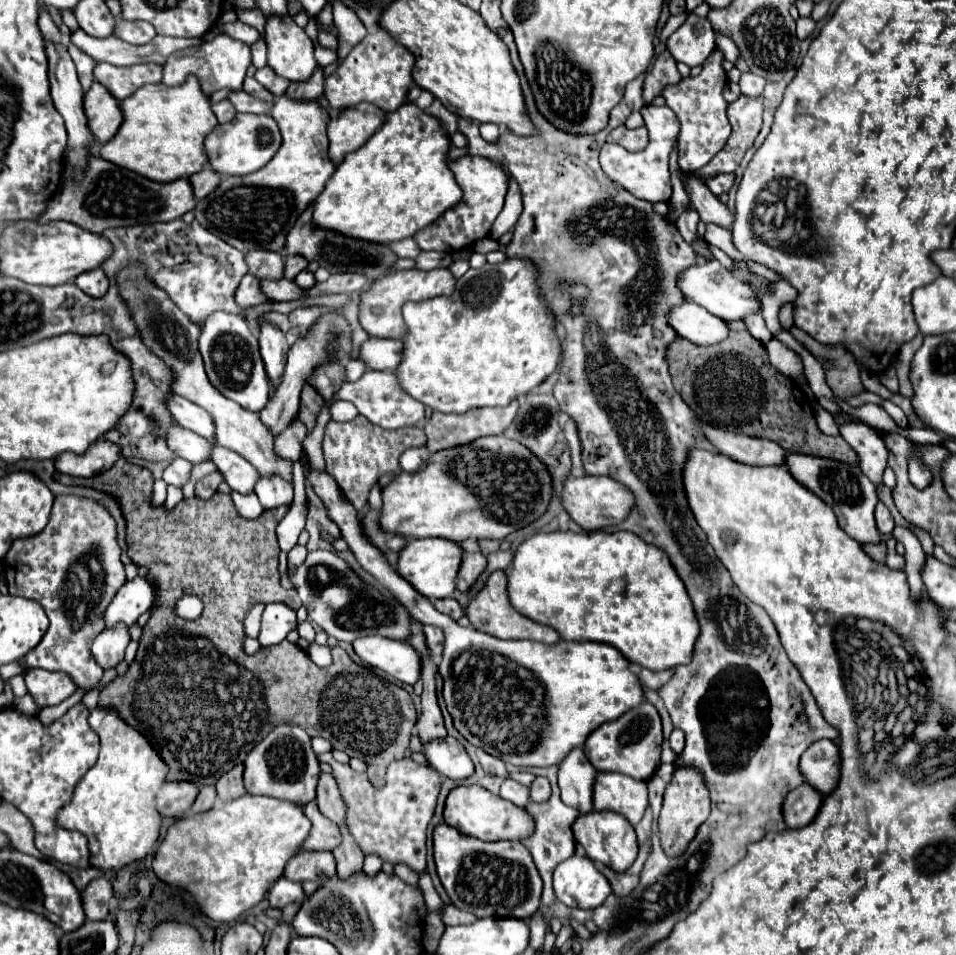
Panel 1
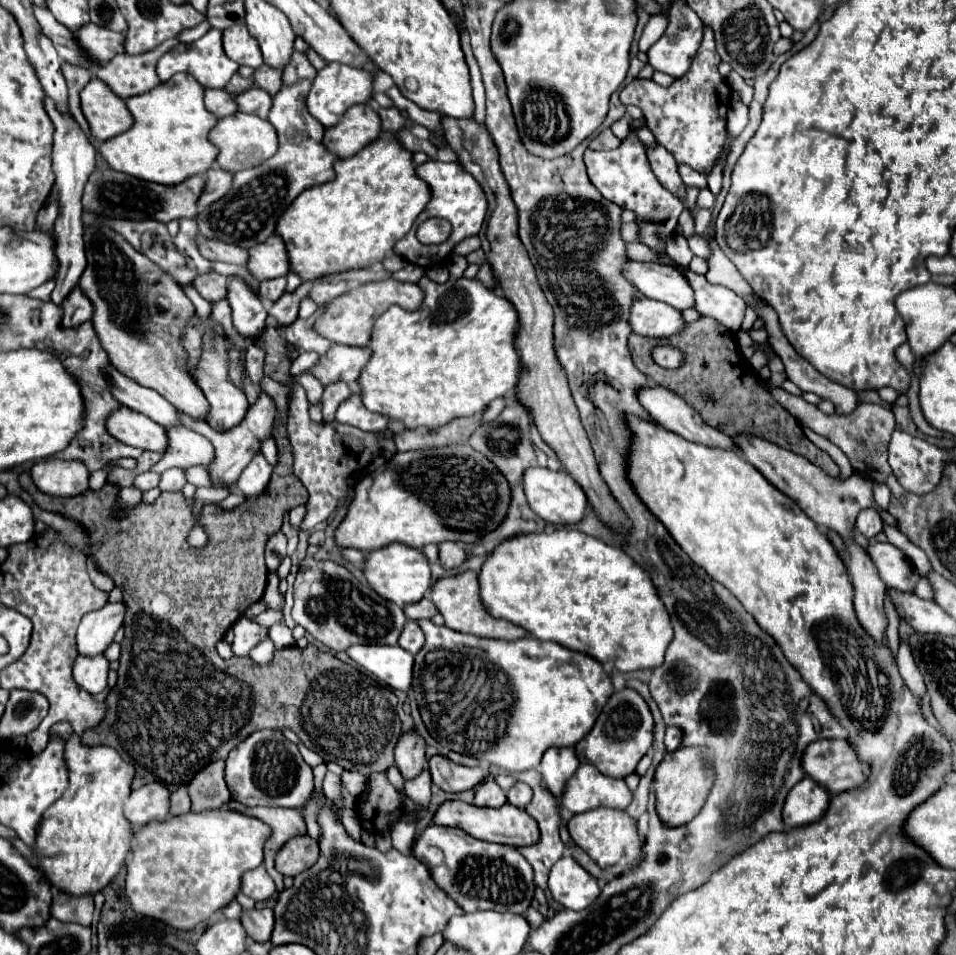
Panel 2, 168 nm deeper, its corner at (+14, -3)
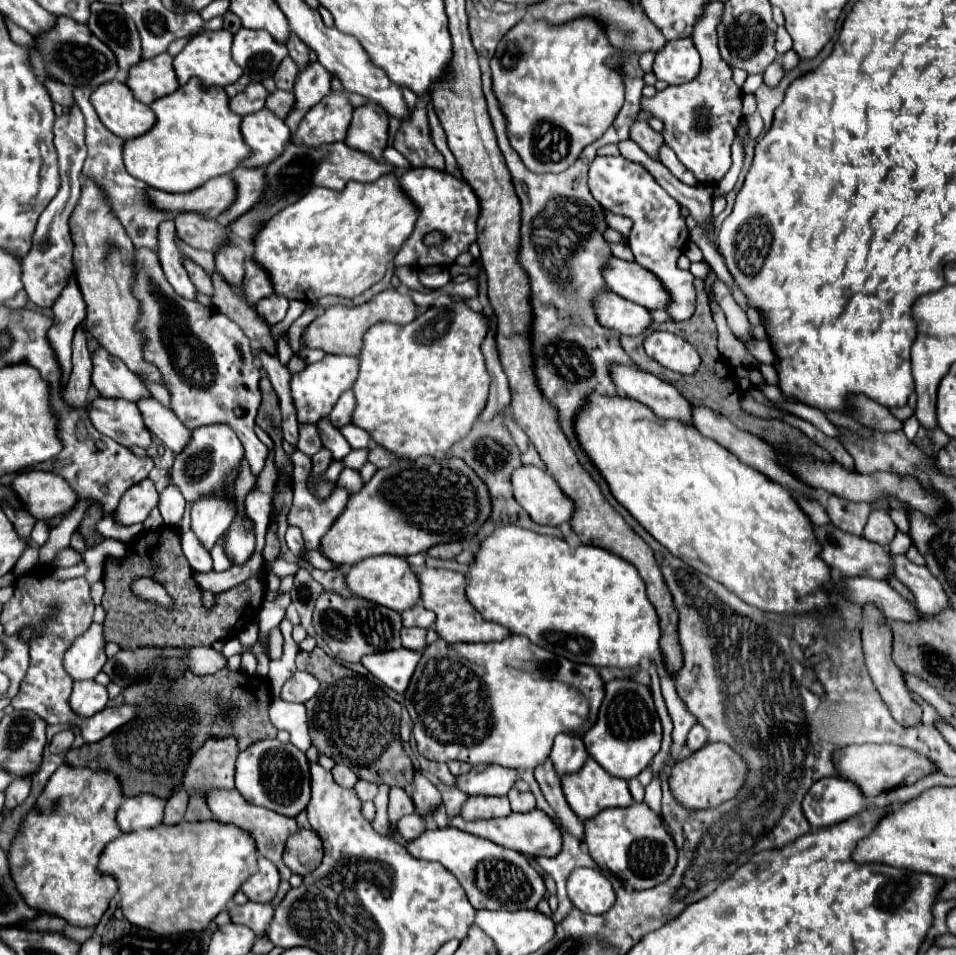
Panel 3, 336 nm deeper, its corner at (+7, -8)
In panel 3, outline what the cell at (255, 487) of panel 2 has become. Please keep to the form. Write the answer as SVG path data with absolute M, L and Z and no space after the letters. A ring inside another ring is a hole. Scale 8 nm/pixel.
M152 248L134 250L132 296L140 300L136 330L144 334L144 360L154 364L170 392L172 412L188 430L210 424L228 424L240 438L252 474L264 468L268 448L254 434L254 418L260 406L260 368L254 364L250 340L228 320L228 316L206 308L196 300L184 300L170 288L158 252Z

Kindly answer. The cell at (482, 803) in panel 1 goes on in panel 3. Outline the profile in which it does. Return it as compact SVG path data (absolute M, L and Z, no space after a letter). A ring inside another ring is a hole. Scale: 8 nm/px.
M534 808L526 814L510 814L506 818L492 818L492 820L476 820L476 822L464 822L460 816L454 816L450 826L464 830L464 832L472 832L476 836L488 838L500 846L508 846L512 850L518 850L526 856L556 856L556 852L560 852L560 844L562 844L562 832L560 826L542 810Z

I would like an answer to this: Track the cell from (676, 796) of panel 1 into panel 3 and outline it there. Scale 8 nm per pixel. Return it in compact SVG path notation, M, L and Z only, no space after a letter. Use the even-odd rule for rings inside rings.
M714 742L714 744L706 744L704 748L694 752L690 758L680 760L680 764L676 764L672 768L670 788L676 796L676 800L690 810L714 808L726 800L734 798L736 792L740 792L746 774L748 774L748 766L746 766L744 758L740 754L736 754L728 744Z

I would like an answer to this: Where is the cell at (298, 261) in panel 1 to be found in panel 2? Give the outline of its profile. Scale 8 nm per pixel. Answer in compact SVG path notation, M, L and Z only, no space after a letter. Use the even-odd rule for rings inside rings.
M277 277L277 279L267 279L265 283L259 283L259 295L263 299L269 299L269 301L275 301L283 295L285 291L285 285L287 285L287 277Z

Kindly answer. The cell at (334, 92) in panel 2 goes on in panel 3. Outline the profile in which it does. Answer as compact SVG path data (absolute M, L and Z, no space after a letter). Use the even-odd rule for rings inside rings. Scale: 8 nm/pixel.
M330 92L302 118L298 130L290 136L290 142L304 144L308 148L344 142L352 120L352 110L354 108L348 102L348 92Z

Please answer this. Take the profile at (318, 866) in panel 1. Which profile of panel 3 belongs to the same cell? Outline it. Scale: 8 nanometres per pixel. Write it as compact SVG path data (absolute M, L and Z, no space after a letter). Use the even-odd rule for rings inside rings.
M298 830L286 842L284 864L300 876L306 876L322 862L322 840L314 830Z

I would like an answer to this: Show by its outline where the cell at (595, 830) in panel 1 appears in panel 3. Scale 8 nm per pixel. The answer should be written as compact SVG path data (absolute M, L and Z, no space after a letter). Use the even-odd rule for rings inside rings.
M634 802L626 808L606 808L586 822L584 842L600 868L608 868L636 890L648 890L668 880L678 860L672 836L666 832L662 818L652 812L646 802Z

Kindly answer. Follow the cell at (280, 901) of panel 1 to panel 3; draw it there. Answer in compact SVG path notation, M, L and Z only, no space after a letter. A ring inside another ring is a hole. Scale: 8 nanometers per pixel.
M258 856L256 860L256 872L248 876L248 880L242 884L242 892L252 902L272 902L276 896L280 884L278 868L264 856Z

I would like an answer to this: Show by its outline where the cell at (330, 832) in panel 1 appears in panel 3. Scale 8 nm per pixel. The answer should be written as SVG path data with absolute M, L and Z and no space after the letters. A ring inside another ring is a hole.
M210 788L204 792L206 794L206 802L208 802L208 808L210 812L222 822L222 824L234 824L238 826L240 830L246 830L254 842L256 842L256 848L258 852L272 860L278 870L280 870L280 860L282 860L282 852L284 852L284 844L288 840L288 836L292 836L298 826L296 826L296 820L294 818L286 818L286 816L280 816L272 810L264 810L260 806L254 806L254 804L248 804L244 800L244 796L240 796L240 792L236 790L220 790L220 788Z

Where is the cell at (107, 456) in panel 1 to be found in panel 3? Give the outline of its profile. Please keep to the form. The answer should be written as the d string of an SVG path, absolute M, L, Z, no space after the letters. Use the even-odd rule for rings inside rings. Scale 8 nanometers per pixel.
M22 472L12 482L12 490L22 502L24 510L36 520L50 520L64 514L76 504L76 494L68 488L62 476L52 472Z

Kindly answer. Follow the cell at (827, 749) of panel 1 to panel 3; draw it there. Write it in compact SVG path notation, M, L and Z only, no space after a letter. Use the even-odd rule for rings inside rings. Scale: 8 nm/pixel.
M864 744L864 746L842 748L834 754L834 764L840 774L844 774L852 782L856 780L856 784L860 784L860 790L864 792L866 798L884 794L900 784L910 786L916 780L920 780L928 774L934 774L938 770L936 764L932 760L928 760L928 756L924 756L920 752L912 752L910 748L900 748L900 746L890 746L890 744L882 744L882 746Z

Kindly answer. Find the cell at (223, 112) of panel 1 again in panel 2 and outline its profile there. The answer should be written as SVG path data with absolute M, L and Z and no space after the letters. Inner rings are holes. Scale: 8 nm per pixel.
M207 89L205 91L205 107L217 117L227 117L227 115L233 115L237 111L237 105L235 105L235 99L223 91L223 89Z

